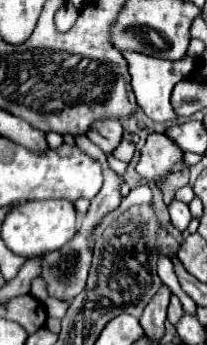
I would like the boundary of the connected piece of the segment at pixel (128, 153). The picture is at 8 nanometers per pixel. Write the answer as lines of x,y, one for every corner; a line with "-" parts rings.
121,141
121,145
113,151
113,155
117,159
123,159
123,161
131,161
133,155
135,155
135,145
131,141

